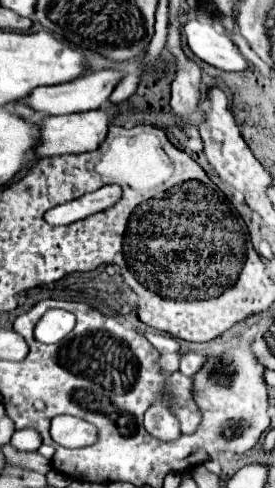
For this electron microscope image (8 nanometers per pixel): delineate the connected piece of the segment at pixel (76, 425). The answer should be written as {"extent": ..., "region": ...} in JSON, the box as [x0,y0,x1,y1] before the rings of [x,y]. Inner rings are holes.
{"extent":[51,415,97,447],"region":[[[61,415],[51,421],[51,437],[61,447],[87,447],[97,441],[97,427],[83,419]]]}

